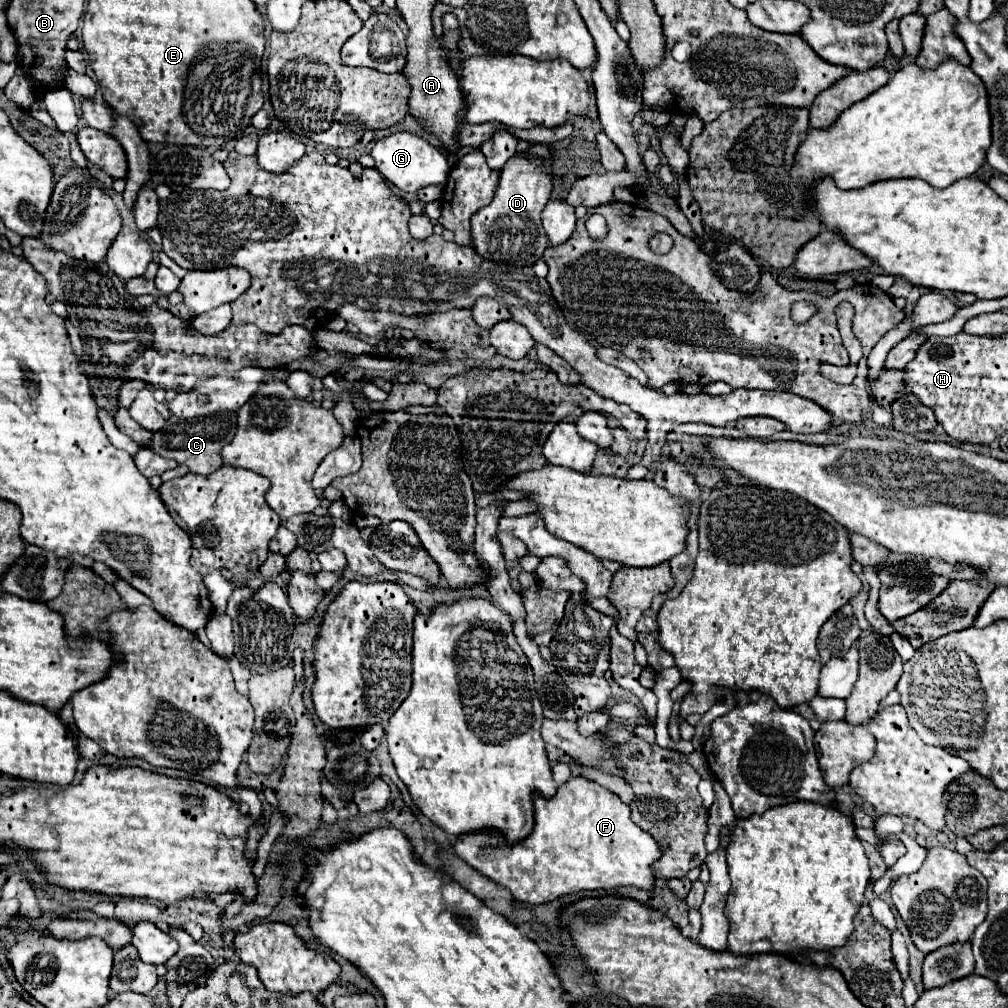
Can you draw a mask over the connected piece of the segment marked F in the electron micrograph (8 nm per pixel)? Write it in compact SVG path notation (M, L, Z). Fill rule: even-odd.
M581 776L571 778L551 800L535 796L535 832L523 842L509 846L501 834L479 832L461 836L455 848L469 866L511 890L515 900L525 904L547 904L561 896L571 896L585 890L613 890L617 886L635 886L653 892L655 874L651 866L661 858L661 850L653 836L633 824L629 806L623 804L613 792Z

